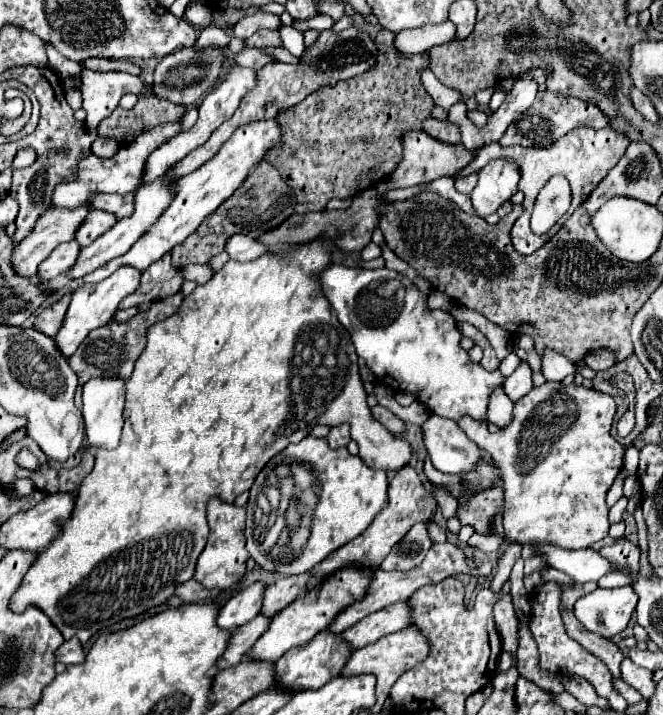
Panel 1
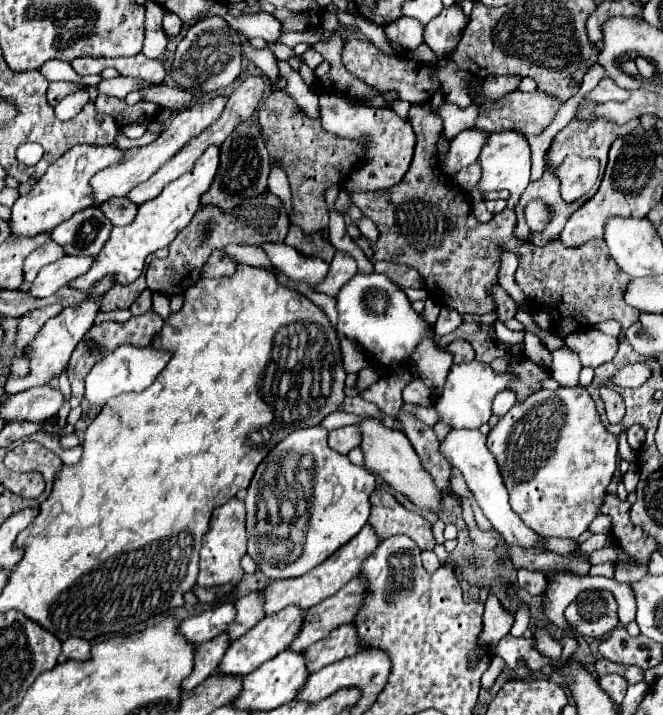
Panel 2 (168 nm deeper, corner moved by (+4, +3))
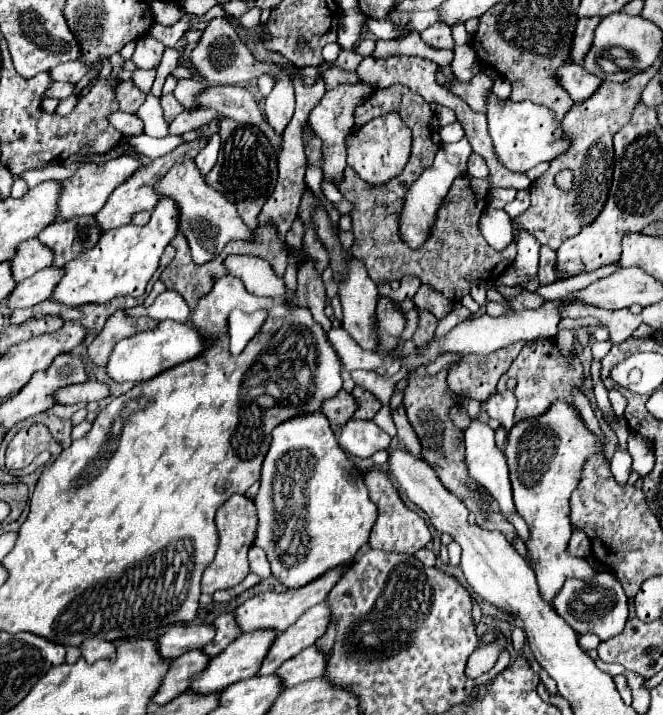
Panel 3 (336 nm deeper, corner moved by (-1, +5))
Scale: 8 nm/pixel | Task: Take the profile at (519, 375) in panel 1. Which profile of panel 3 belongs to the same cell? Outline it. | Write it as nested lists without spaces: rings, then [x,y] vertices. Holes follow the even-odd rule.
[[[505,392],[505,394],[493,394],[485,404],[487,416],[501,420],[507,434],[514,425],[515,402],[517,402],[515,396],[511,392]],[[501,396],[509,396],[509,398],[501,398]]]

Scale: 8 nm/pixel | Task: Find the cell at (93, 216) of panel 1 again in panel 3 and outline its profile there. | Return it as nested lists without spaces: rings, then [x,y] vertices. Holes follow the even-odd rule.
[[[81,216],[69,222],[53,222],[43,232],[39,232],[39,242],[51,248],[55,260],[51,266],[63,266],[69,260],[81,256],[85,250],[93,248],[99,240],[99,224],[95,216]]]

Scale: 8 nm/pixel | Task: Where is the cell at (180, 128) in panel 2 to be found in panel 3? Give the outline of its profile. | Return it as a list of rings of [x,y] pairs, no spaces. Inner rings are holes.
[[[119,156],[115,160],[109,160],[105,164],[83,164],[73,176],[63,180],[63,192],[59,194],[59,208],[57,208],[57,222],[67,222],[77,216],[93,216],[97,214],[111,192],[123,184],[129,176],[133,176],[139,168],[139,160],[131,156]]]

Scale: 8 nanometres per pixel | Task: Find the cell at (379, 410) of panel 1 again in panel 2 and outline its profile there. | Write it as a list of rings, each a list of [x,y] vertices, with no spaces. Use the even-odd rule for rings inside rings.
[[[350,396],[344,400],[342,404],[344,412],[352,412],[358,416],[372,416],[372,418],[382,418],[382,410],[378,410],[378,406],[374,406],[372,402],[366,402],[362,396]]]

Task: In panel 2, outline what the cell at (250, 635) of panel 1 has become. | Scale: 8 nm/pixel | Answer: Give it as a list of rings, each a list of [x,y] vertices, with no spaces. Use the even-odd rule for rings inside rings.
[[[222,632],[218,638],[212,638],[210,642],[204,642],[202,646],[198,646],[196,656],[194,656],[194,670],[182,682],[182,688],[192,690],[200,682],[204,682],[210,674],[214,674],[226,654],[226,650],[230,648],[230,644],[232,644],[232,638],[226,632]]]

